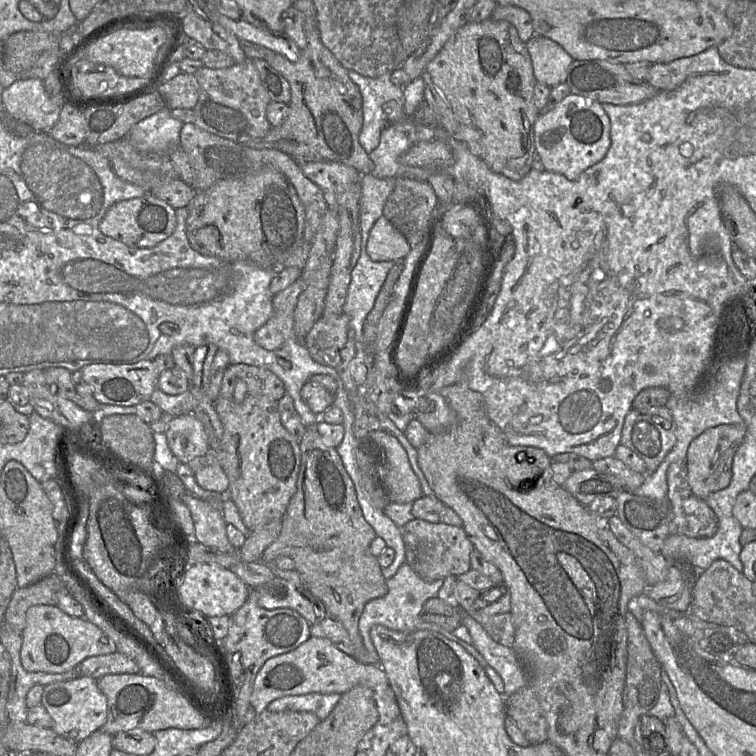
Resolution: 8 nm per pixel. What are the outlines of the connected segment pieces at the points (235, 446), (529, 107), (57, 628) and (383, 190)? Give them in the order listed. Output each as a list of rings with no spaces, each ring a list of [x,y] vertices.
[[[247,395],[246,398],[240,402],[237,403],[233,399],[226,399],[221,396],[219,396],[215,401],[214,401],[214,408],[222,422],[223,425],[223,436],[221,440],[221,445],[220,448],[217,452],[208,452],[204,456],[196,457],[189,461],[187,465],[191,468],[191,470],[196,473],[198,470],[218,464],[221,466],[223,469],[224,473],[226,474],[228,480],[229,480],[229,488],[226,492],[226,497],[230,498],[234,504],[236,505],[240,517],[244,523],[244,525],[248,528],[248,530],[254,531],[257,528],[262,527],[263,525],[267,524],[268,522],[275,520],[275,519],[281,519],[284,517],[287,506],[290,502],[290,499],[293,497],[293,495],[296,492],[296,484],[297,484],[297,478],[298,478],[298,473],[300,470],[300,464],[301,464],[301,452],[299,448],[299,442],[296,440],[296,438],[291,435],[282,425],[280,416],[278,413],[278,403],[277,401],[267,397],[267,396],[253,396],[253,395]]]
[[[491,18],[482,22],[467,23],[444,44],[438,54],[428,63],[426,72],[430,75],[434,86],[450,105],[460,124],[458,141],[464,143],[473,155],[483,160],[492,172],[502,174],[514,181],[523,179],[532,169],[532,162],[535,154],[534,124],[539,115],[533,101],[536,80],[533,74],[531,58],[527,51],[526,44],[519,39],[515,27],[507,21],[496,21]]]
[[[35,605],[26,612],[26,627],[22,631],[20,659],[28,672],[63,673],[91,656],[117,651],[115,643],[97,626],[84,618],[72,617],[57,606]]]
[[[369,174],[361,176],[359,199],[359,232],[361,242],[369,236],[374,223],[383,216],[383,207],[395,187],[395,178],[376,178]]]

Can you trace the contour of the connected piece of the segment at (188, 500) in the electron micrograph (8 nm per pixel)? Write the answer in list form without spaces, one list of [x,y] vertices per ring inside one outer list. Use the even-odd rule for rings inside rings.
[[[187,490],[181,501],[191,513],[194,524],[194,540],[221,552],[236,551],[227,538],[226,523],[218,509],[207,501],[198,499]]]

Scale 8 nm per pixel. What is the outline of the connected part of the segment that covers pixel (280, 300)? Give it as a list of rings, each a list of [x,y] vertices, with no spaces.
[[[302,278],[273,296],[273,314],[254,334],[255,342],[267,350],[280,348],[288,339],[296,338],[294,310],[305,284]]]

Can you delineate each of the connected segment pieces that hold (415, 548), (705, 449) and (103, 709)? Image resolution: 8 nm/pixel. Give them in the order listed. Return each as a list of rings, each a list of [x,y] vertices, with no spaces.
[[[413,519],[402,527],[402,537],[406,550],[406,563],[426,582],[444,580],[447,576],[458,577],[471,569],[470,556],[474,545],[462,526]]]
[[[745,422],[722,424],[706,429],[689,444],[686,456],[688,483],[692,493],[705,499],[709,494],[725,489],[731,482],[734,456],[747,432]]]
[[[78,676],[71,680],[53,682],[44,686],[41,705],[53,720],[52,729],[58,735],[79,743],[94,731],[100,729],[107,718],[107,700],[100,691],[97,680]]]

